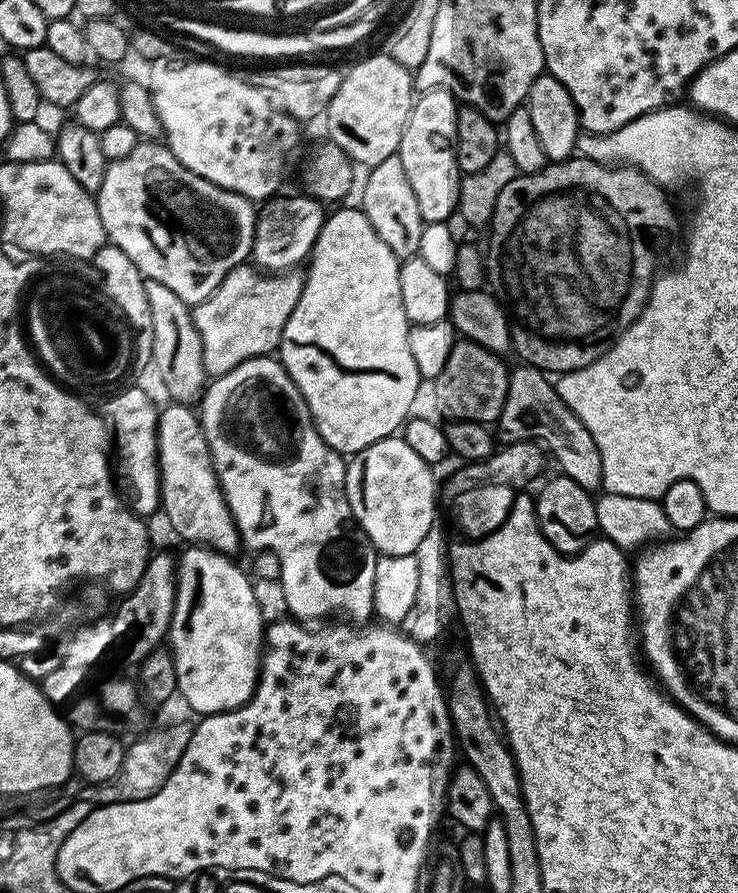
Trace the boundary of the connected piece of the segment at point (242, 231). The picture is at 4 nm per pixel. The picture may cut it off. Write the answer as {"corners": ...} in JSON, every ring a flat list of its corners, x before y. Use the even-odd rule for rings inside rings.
{"corners":[[137,142,126,158,111,161,105,170,99,192,94,199,102,218,105,237,130,257,145,280,162,282,174,290,189,306,201,304,239,264,251,257,257,205,234,190,206,182,194,170,186,170,163,143]]}

